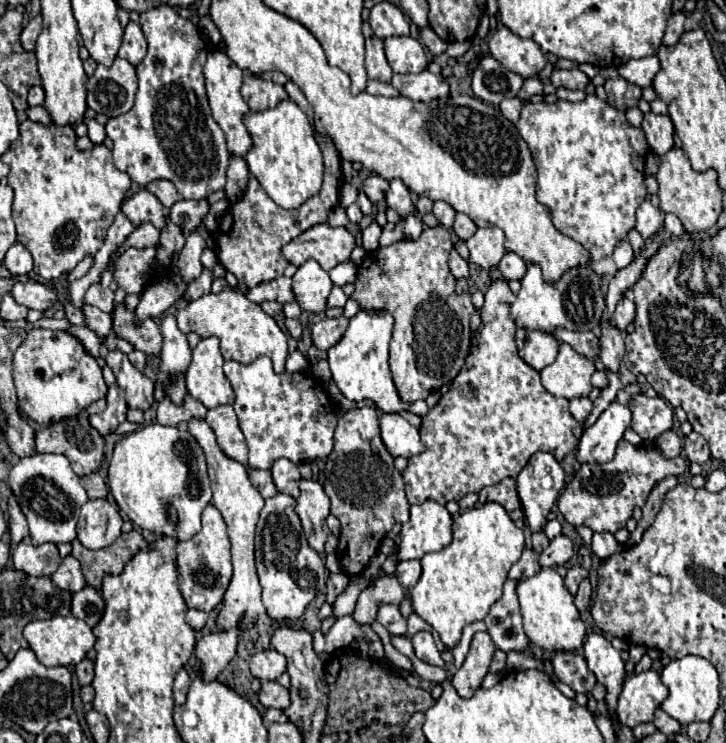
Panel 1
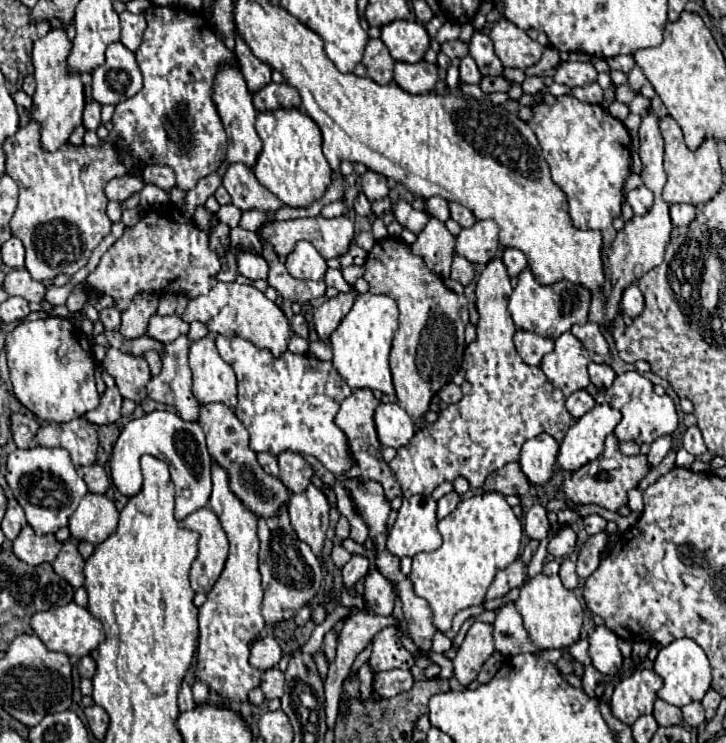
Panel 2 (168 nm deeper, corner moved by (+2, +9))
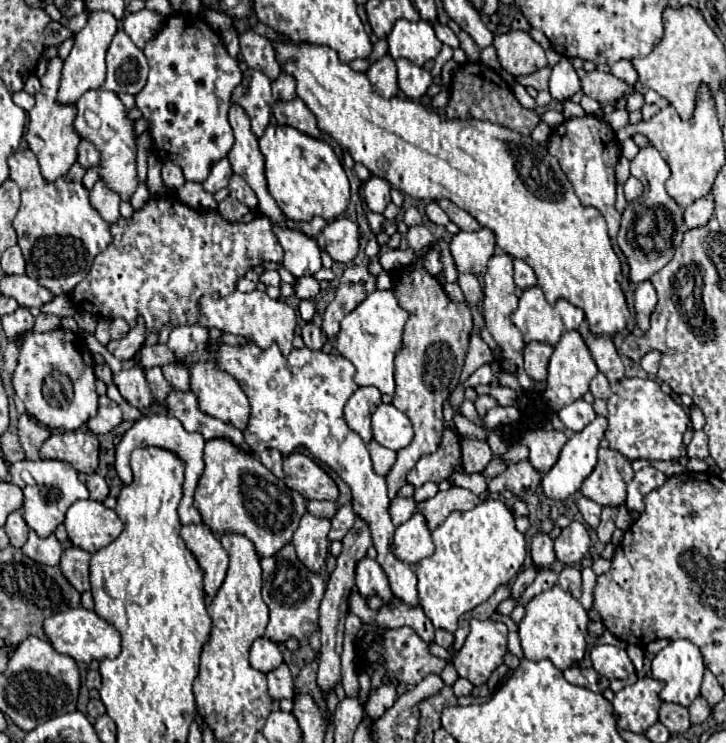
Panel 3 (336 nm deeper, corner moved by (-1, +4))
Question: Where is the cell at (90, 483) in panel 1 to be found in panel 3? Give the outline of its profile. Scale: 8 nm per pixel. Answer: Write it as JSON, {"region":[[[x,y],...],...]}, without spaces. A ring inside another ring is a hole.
{"region":[[[98,474],[86,476],[86,488],[88,488],[92,500],[102,502],[102,500],[108,496],[108,484],[106,484],[106,480],[104,480],[102,476],[98,476]]]}

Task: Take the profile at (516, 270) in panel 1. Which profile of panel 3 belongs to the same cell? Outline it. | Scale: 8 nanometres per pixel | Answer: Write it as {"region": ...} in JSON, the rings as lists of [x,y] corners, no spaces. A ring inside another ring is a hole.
{"region":[[[514,260],[514,282],[520,290],[536,286],[536,274],[524,260]]]}

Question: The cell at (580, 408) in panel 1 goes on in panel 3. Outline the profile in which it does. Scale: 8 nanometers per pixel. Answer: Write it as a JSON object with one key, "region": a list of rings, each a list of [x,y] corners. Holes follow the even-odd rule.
{"region":[[[580,398],[580,400],[576,400],[576,402],[568,404],[568,406],[564,406],[564,408],[558,412],[558,418],[562,420],[562,424],[564,424],[568,430],[580,432],[586,424],[590,424],[590,422],[596,418],[596,414],[594,414],[594,410],[592,410],[592,404],[584,402],[584,400]]]}

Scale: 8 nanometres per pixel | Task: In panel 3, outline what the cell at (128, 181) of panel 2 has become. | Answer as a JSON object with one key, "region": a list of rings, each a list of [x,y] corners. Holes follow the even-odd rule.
{"region":[[[96,182],[94,188],[90,190],[90,204],[92,204],[92,206],[96,208],[96,212],[100,212],[100,216],[102,216],[104,220],[108,220],[110,224],[120,218],[120,212],[118,212],[120,196],[116,196],[116,192],[112,192],[104,182]]]}

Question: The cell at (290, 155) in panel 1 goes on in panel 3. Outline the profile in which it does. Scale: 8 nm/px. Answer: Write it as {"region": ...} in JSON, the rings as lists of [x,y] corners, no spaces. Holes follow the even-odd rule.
{"region":[[[272,124],[260,138],[260,150],[266,160],[268,190],[282,208],[282,212],[296,222],[310,222],[314,216],[334,220],[350,204],[350,186],[346,172],[324,140],[298,132],[292,126]]]}

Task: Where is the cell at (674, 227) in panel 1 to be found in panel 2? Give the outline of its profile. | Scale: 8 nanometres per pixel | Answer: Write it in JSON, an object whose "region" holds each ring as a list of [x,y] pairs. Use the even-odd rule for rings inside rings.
{"region":[[[681,203],[681,205],[671,205],[671,219],[673,225],[681,227],[681,225],[689,225],[695,219],[695,207]]]}

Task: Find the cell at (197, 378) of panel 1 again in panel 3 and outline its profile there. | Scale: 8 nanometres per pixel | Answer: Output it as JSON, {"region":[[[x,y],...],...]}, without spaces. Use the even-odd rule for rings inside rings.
{"region":[[[214,360],[194,364],[190,368],[190,382],[192,382],[192,392],[198,396],[198,406],[202,412],[206,412],[208,416],[214,416],[226,424],[232,424],[238,430],[244,430],[248,426],[250,404],[248,404],[246,394],[242,392],[240,384],[228,372],[224,372],[216,366]]]}

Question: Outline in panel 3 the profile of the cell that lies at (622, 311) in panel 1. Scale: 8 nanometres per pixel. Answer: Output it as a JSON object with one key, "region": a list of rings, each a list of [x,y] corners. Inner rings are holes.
{"region":[[[650,280],[640,282],[636,286],[636,290],[634,290],[634,302],[636,302],[634,308],[636,308],[636,316],[638,316],[638,328],[646,332],[650,328],[648,316],[650,316],[650,312],[656,306],[656,290],[654,290],[654,286],[652,286]]]}

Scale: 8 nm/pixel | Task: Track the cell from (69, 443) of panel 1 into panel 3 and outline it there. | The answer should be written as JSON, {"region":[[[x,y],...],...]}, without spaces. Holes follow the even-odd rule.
{"region":[[[80,430],[74,432],[54,432],[40,448],[42,460],[64,460],[76,468],[76,472],[94,474],[98,468],[98,438],[92,432],[82,434]]]}

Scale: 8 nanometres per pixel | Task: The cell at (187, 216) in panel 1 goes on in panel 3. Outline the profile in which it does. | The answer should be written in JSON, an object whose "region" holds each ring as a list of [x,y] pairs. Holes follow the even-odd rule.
{"region":[[[228,158],[218,160],[218,162],[212,166],[210,176],[202,182],[202,186],[204,186],[206,192],[214,194],[214,192],[218,192],[218,190],[222,190],[222,188],[228,186],[228,180],[230,180],[232,174],[234,174],[234,172],[232,172],[232,166],[230,166]]]}

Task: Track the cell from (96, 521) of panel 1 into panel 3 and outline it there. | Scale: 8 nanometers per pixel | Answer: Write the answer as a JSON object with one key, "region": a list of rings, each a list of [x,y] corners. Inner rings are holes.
{"region":[[[80,500],[66,512],[64,526],[74,546],[86,552],[98,552],[114,542],[122,532],[122,522],[114,510],[96,500]]]}

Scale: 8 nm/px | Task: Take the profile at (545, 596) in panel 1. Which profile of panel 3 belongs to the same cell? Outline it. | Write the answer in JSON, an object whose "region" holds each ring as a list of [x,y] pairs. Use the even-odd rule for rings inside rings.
{"region":[[[560,586],[546,590],[534,596],[526,604],[526,616],[520,622],[520,642],[524,658],[542,660],[548,658],[558,670],[570,668],[574,662],[582,660],[586,654],[586,632],[588,632],[588,614],[584,606],[572,598],[570,592],[564,592]]]}

